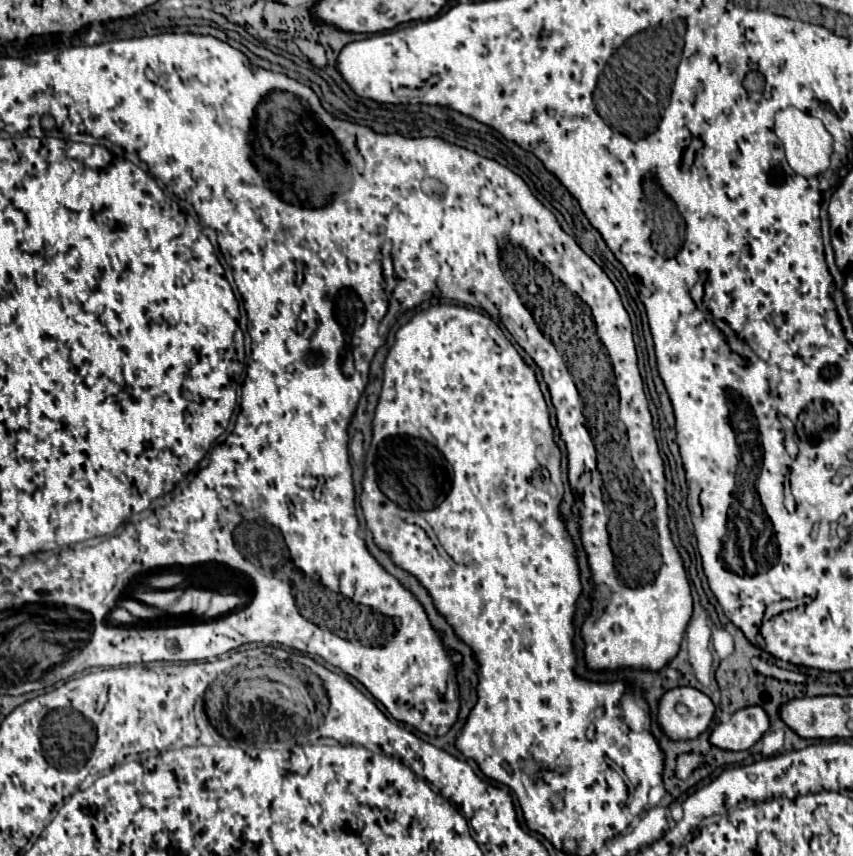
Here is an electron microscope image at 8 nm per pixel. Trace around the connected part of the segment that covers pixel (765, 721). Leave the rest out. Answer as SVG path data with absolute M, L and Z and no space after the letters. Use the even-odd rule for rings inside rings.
M748 706L732 714L728 722L720 722L710 736L710 742L724 750L748 750L768 730L770 718L764 708Z

